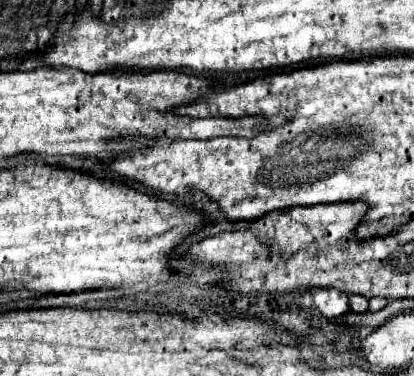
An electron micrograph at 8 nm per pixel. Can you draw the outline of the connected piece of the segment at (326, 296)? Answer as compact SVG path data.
M313 290L313 304L325 318L339 318L349 312L349 300L339 290Z

